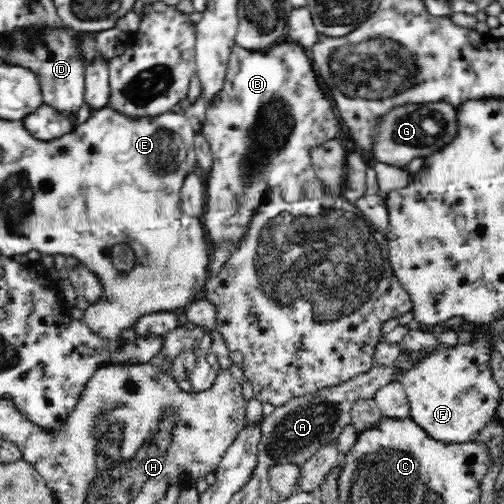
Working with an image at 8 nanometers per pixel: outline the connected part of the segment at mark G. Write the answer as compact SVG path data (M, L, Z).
M414 103L387 112L379 124L374 156L376 161L406 167L414 158L426 159L444 146L452 144L458 134L458 109L448 103Z

